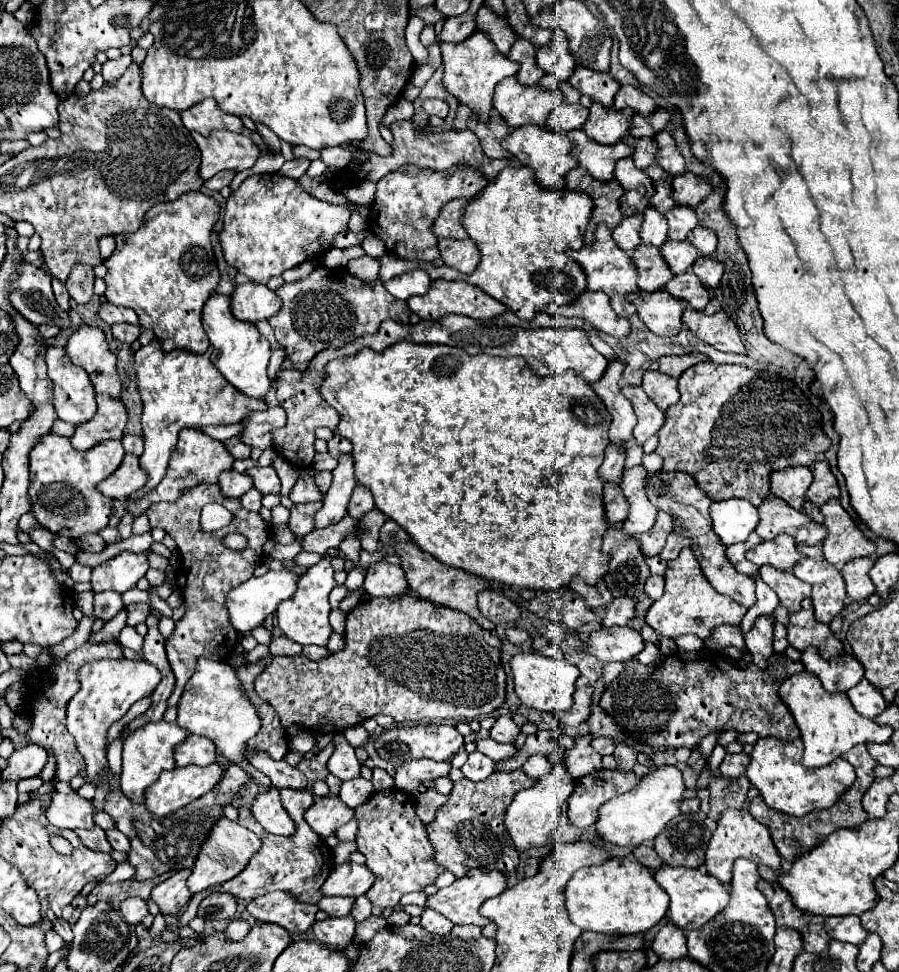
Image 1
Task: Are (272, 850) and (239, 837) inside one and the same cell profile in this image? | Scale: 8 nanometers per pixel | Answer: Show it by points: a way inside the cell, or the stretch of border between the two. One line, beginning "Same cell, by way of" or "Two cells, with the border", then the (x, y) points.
Two cells, with the border (219, 886), (227, 881), (231, 881), (241, 871), (244, 871), (249, 861), (262, 847), (262, 841), (259, 839), (259, 836), (238, 822)

